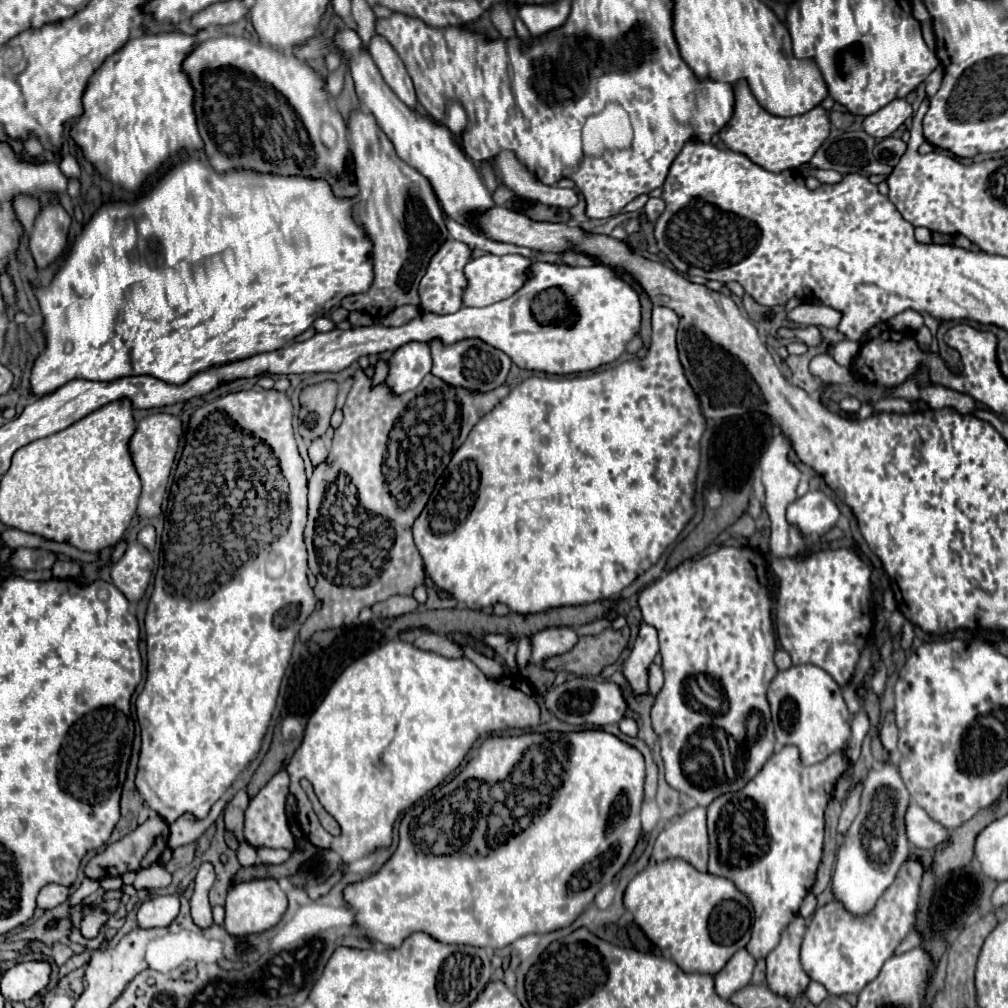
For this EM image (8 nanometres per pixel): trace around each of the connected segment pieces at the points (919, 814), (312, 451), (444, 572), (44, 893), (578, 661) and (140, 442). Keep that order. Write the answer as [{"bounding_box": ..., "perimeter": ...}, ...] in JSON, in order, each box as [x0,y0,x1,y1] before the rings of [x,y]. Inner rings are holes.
[{"bounding_box":[904,802,948,848],"perimeter":[[[910,802],[904,816],[908,842],[916,848],[934,848],[948,838],[948,830],[934,822],[918,804]]]},{"bounding_box":[308,438,326,466],"perimeter":[[[316,438],[316,440],[312,440],[310,444],[308,444],[308,454],[310,454],[310,460],[312,460],[312,464],[314,466],[318,466],[320,462],[324,462],[326,460],[326,446],[324,446],[324,440],[322,438]]]},{"bounding_box":[412,306,704,614],"perimeter":[[[654,306],[652,310],[654,334],[652,344],[644,360],[622,362],[616,368],[592,372],[574,378],[538,378],[532,376],[518,384],[488,416],[482,416],[476,428],[468,434],[468,440],[454,452],[444,476],[436,482],[436,492],[432,492],[424,512],[416,518],[412,532],[414,542],[418,542],[418,552],[424,560],[426,574],[436,584],[448,592],[464,608],[486,608],[498,602],[506,604],[512,612],[532,614],[558,606],[578,606],[596,600],[610,598],[622,592],[638,576],[642,576],[666,548],[676,540],[694,514],[694,482],[698,470],[698,442],[704,432],[704,416],[700,414],[698,398],[694,396],[688,380],[684,378],[678,350],[676,350],[676,330],[678,316],[670,308]]]},{"bounding_box":[38,884,70,910],"perimeter":[[[48,884],[38,894],[38,906],[42,910],[50,910],[50,908],[56,908],[58,904],[66,902],[68,896],[70,896],[70,888],[60,886],[60,884]]]},{"bounding_box":[542,626,628,676],"perimeter":[[[628,626],[620,630],[606,628],[596,636],[582,636],[570,652],[554,656],[542,662],[542,666],[550,670],[568,670],[576,676],[598,676],[606,666],[618,660],[620,652],[628,644],[628,638]]]},{"bounding_box":[130,412,182,518],"perimeter":[[[158,412],[158,414],[150,414],[142,422],[138,422],[136,434],[130,440],[130,452],[134,458],[134,466],[136,466],[138,476],[142,478],[138,514],[144,518],[158,516],[162,510],[162,500],[164,500],[168,478],[171,476],[176,452],[178,452],[180,436],[182,436],[182,422],[172,414]]]}]

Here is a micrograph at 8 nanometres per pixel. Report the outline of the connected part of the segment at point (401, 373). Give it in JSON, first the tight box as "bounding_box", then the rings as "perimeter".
{"bounding_box":[386,342,432,394],"perimeter":[[[412,342],[400,346],[390,356],[390,372],[386,384],[392,388],[394,394],[404,394],[420,384],[420,380],[430,372],[432,358],[428,344]]]}

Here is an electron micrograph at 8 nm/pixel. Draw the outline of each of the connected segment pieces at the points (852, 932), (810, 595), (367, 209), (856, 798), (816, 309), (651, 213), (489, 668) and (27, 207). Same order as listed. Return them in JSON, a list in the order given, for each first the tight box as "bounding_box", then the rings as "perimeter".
[{"bounding_box":[802,860,922,994],"perimeter":[[[906,860],[896,874],[894,884],[880,896],[876,908],[864,916],[852,916],[838,902],[830,902],[818,908],[808,922],[802,940],[802,966],[810,980],[820,982],[830,994],[858,994],[868,982],[872,982],[882,964],[892,956],[896,944],[912,930],[918,908],[918,888],[922,880],[922,866],[918,860]]]},{"bounding_box":[770,548,872,686],"perimeter":[[[846,548],[820,550],[808,558],[784,558],[784,560],[776,558],[772,560],[770,566],[780,580],[780,594],[776,600],[776,632],[778,632],[780,646],[792,656],[794,664],[820,666],[840,686],[846,686],[854,674],[856,662],[860,658],[860,650],[866,644],[864,638],[868,638],[872,630],[870,568],[852,550],[846,550]]]},{"bounding_box":[350,110,450,318],"perimeter":[[[356,110],[350,116],[350,150],[360,188],[356,204],[358,220],[374,242],[374,282],[368,290],[372,300],[370,314],[374,318],[384,318],[398,306],[420,304],[418,282],[426,272],[430,256],[440,248],[444,238],[450,238],[450,234],[444,226],[442,208],[430,182],[396,156],[392,142],[378,128],[372,114]]]},{"bounding_box":[838,782,864,832],"perimeter":[[[858,782],[856,786],[852,786],[852,790],[848,792],[846,800],[844,800],[844,810],[840,814],[840,824],[838,824],[838,832],[846,832],[852,824],[852,820],[856,818],[858,810],[860,810],[860,792],[864,788],[864,782]]]},{"bounding_box":[788,302,842,328],"perimeter":[[[804,302],[794,310],[790,310],[788,318],[794,324],[802,324],[802,326],[812,324],[812,326],[826,326],[826,328],[836,328],[842,320],[836,308],[828,308],[824,304],[810,304],[810,302]]]},{"bounding_box":[644,198,664,222],"perimeter":[[[650,198],[644,206],[644,212],[646,212],[650,222],[656,222],[658,216],[664,212],[664,200],[662,198]]]},{"bounding_box":[464,646,504,678],"perimeter":[[[464,646],[464,654],[466,654],[488,678],[500,678],[500,676],[504,674],[504,668],[502,668],[500,662],[496,662],[496,660],[492,660],[492,658],[486,658],[486,656],[474,652],[474,650],[468,648],[468,646]]]},{"bounding_box":[14,195,40,236],"perimeter":[[[18,195],[14,199],[14,211],[16,212],[17,218],[23,225],[26,236],[29,236],[35,218],[40,212],[40,204],[36,198],[26,195]]]}]

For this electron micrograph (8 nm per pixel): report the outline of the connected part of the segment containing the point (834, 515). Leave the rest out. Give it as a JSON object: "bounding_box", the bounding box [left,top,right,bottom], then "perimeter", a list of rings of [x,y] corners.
{"bounding_box":[786,492,840,534],"perimeter":[[[806,492],[804,496],[796,498],[788,510],[786,510],[786,520],[802,534],[826,534],[838,520],[840,512],[834,504],[832,498],[828,498],[824,492]]]}

